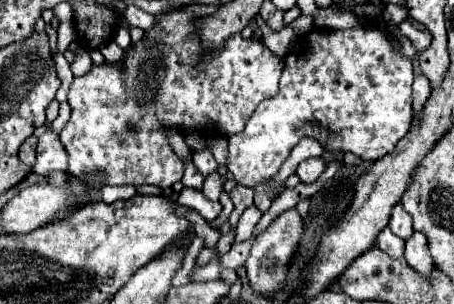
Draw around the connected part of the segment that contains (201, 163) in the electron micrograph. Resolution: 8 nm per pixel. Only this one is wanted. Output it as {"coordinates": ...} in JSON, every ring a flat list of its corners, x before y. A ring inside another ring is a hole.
{"coordinates":[[204,147,204,149,200,149,200,151,194,151,194,153,192,153,192,161,194,161,194,165,198,167,198,171,200,171,204,177,206,177,208,173,212,173,212,171,218,169,218,163,216,163,210,147]]}

